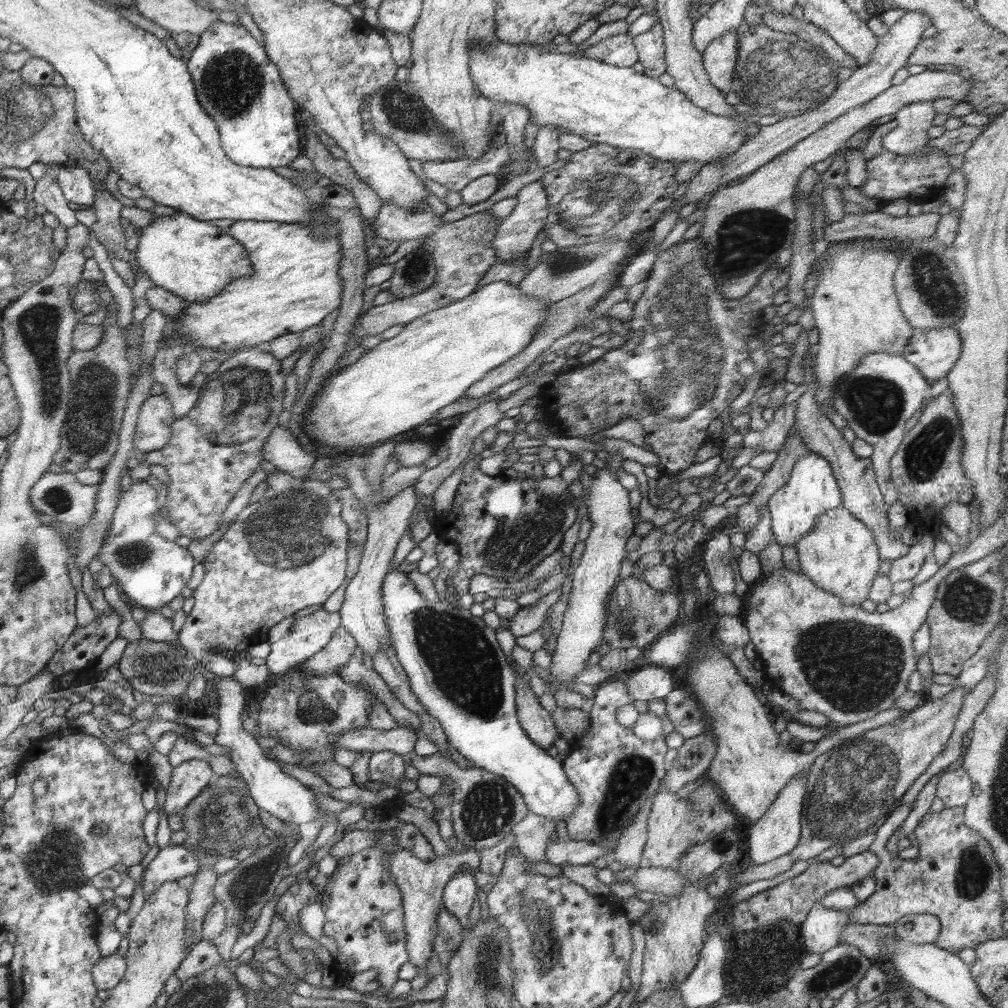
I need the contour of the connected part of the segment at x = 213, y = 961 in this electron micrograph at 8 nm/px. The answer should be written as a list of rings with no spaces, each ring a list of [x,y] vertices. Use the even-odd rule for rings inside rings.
[[[202,939],[192,946],[189,955],[174,972],[179,980],[184,981],[220,963],[225,962],[217,952],[215,944],[212,941]]]

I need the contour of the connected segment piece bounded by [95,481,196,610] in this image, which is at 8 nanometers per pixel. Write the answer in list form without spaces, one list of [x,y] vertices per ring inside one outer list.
[[[136,481],[130,489],[121,491],[111,527],[95,556],[109,568],[122,596],[144,609],[159,610],[176,599],[190,580],[196,564],[186,547],[168,542],[154,532],[158,512],[156,490],[148,482]]]

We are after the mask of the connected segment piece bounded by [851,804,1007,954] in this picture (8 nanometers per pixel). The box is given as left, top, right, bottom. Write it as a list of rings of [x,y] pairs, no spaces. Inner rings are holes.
[[[912,804],[901,805],[894,810],[894,816],[890,816],[886,822],[881,826],[876,832],[876,838],[874,842],[870,844],[869,851],[877,854],[879,858],[878,866],[873,870],[871,876],[878,880],[878,885],[875,889],[875,892],[867,898],[864,902],[858,904],[853,909],[853,914],[851,914],[851,924],[877,924],[877,925],[892,925],[898,919],[901,919],[902,916],[910,915],[910,914],[930,914],[934,915],[941,922],[941,931],[938,935],[938,938],[935,940],[935,944],[941,946],[944,949],[947,949],[949,953],[957,954],[962,950],[962,948],[973,948],[975,949],[980,943],[986,942],[986,940],[994,940],[1000,938],[1006,934],[1006,931],[1002,929],[1002,924],[1004,924],[1004,916],[1002,913],[1007,908],[1007,904],[1003,900],[1003,894],[1001,893],[1001,878],[1002,871],[999,867],[999,862],[993,853],[992,847],[988,844],[986,839],[983,839],[974,829],[968,828],[965,824],[965,808],[945,808],[942,812],[928,812],[926,816],[924,816],[923,820],[920,820],[920,824],[918,827],[914,829],[914,836],[916,836],[916,840],[918,840],[918,857],[914,859],[901,859],[894,858],[891,855],[891,852],[887,849],[887,845],[889,842],[889,838],[894,834],[894,831],[900,827],[904,820],[909,816],[911,810],[913,808]]]

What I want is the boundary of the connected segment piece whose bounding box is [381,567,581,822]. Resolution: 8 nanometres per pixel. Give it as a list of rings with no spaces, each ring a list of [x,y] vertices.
[[[391,570],[385,576],[382,585],[382,602],[384,603],[384,615],[386,615],[388,630],[391,634],[392,648],[394,648],[397,654],[398,660],[401,662],[406,676],[408,676],[408,682],[414,696],[418,698],[418,701],[425,706],[426,712],[428,712],[433,718],[436,718],[442,726],[444,726],[445,733],[448,734],[449,746],[458,750],[461,758],[475,763],[476,767],[480,767],[484,771],[488,771],[497,775],[500,775],[503,779],[513,784],[518,792],[525,799],[525,804],[529,808],[529,813],[536,814],[538,816],[544,816],[552,821],[565,822],[568,817],[572,816],[578,809],[578,805],[581,804],[580,793],[577,788],[574,788],[574,784],[569,780],[568,774],[565,772],[562,761],[559,762],[558,758],[552,758],[550,754],[538,746],[536,742],[530,740],[528,734],[525,732],[524,727],[520,724],[517,718],[517,677],[514,676],[513,668],[510,668],[506,664],[506,658],[504,658],[504,652],[500,650],[496,638],[494,638],[494,631],[492,628],[488,628],[484,624],[482,617],[474,616],[468,609],[464,609],[458,606],[455,602],[441,603],[437,606],[432,606],[430,602],[426,601],[420,592],[416,592],[414,584],[406,578],[406,574],[402,574],[400,570]]]

